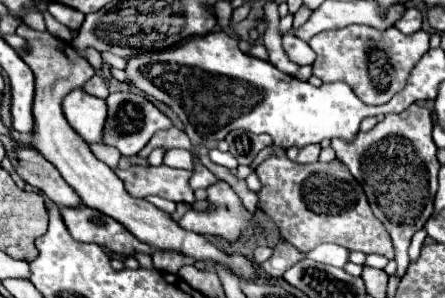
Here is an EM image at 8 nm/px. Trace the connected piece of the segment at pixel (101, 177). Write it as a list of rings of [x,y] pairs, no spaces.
[[[20,22],[18,36],[26,38],[28,46],[20,52],[22,60],[30,66],[30,70],[34,72],[36,78],[36,94],[34,94],[34,140],[32,146],[36,146],[40,150],[40,154],[50,160],[62,174],[62,178],[78,192],[78,196],[82,198],[82,202],[90,208],[100,210],[102,214],[118,220],[120,224],[124,224],[138,240],[150,244],[156,250],[172,250],[172,252],[180,252],[184,256],[194,258],[196,262],[212,262],[212,264],[222,264],[226,266],[232,274],[236,274],[242,280],[258,280],[258,272],[252,260],[248,260],[242,254],[226,254],[222,250],[218,250],[216,246],[212,246],[202,234],[190,232],[190,230],[182,230],[182,226],[164,210],[156,208],[154,204],[146,202],[146,200],[138,200],[132,198],[120,178],[116,176],[116,172],[106,166],[102,160],[98,160],[92,150],[88,148],[88,144],[82,144],[80,136],[76,132],[72,132],[70,124],[66,124],[64,112],[62,112],[62,100],[64,96],[74,90],[74,88],[82,88],[96,72],[94,68],[82,60],[74,48],[66,50],[66,44],[60,44],[58,38],[54,38],[48,32],[38,32],[32,30],[28,24]]]

